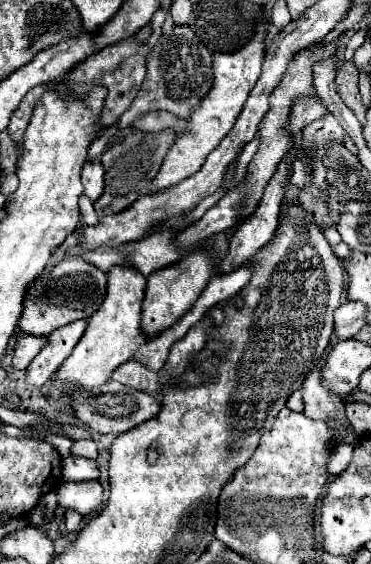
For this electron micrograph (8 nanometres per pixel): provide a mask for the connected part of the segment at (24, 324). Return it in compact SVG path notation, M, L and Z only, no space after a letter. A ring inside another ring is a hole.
M63 259L49 273L41 273L29 285L27 295L23 299L23 313L17 327L25 335L35 335L35 337L49 335L63 325L69 325L83 317L91 317L103 303L105 293L107 293L105 273L99 273L99 269L91 269L87 261Z

